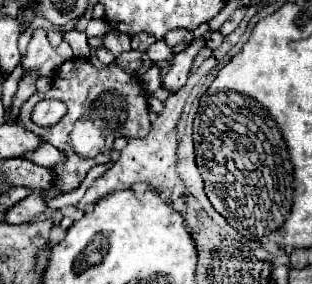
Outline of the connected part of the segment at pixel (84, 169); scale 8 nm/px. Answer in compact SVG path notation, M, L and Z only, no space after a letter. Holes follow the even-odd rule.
M73 58L65 62L59 72L53 78L51 90L43 94L33 94L21 108L19 124L33 128L33 132L39 132L47 144L55 146L65 154L65 162L53 166L55 172L55 196L75 190L87 172L97 164L109 162L111 144L117 136L129 136L139 138L147 136L151 122L149 122L149 108L147 108L147 94L141 88L141 84L135 84L135 76L123 72L117 66L105 66L97 68L91 64L89 58ZM43 98L57 98L67 104L67 114L51 128L39 128L29 116L35 108L35 104Z

